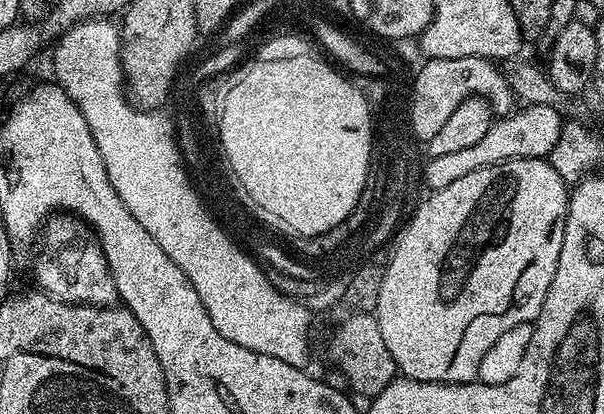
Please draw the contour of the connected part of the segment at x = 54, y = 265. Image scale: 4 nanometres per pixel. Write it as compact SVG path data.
M56 212L44 221L37 238L39 255L35 258L38 289L62 302L78 306L114 306L119 302L117 284L107 267L105 252L99 246L95 231L70 212Z

